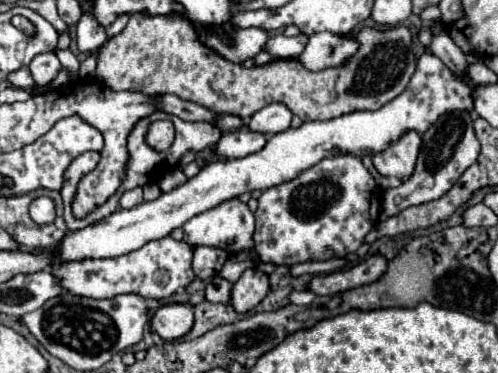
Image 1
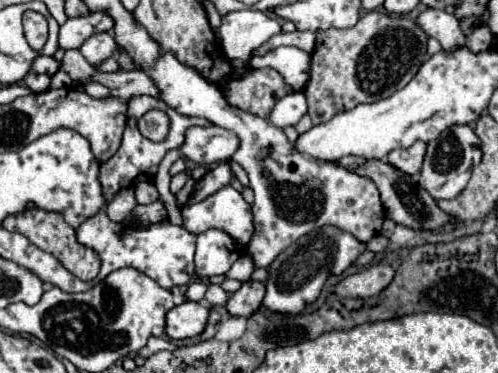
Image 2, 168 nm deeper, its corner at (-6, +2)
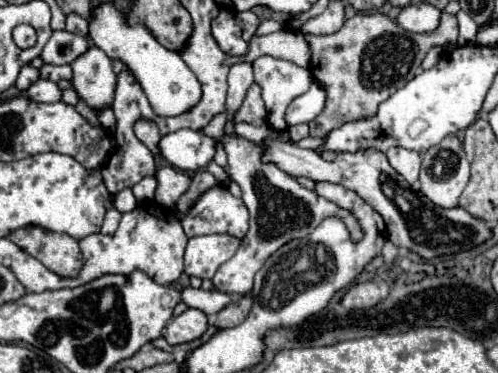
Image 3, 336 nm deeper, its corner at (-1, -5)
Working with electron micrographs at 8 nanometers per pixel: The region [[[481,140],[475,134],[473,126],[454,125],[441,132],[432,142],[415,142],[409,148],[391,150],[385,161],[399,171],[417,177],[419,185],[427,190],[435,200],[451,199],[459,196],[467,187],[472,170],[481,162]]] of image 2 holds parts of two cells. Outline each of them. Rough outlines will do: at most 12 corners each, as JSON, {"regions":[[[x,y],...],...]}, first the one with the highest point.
{"regions":[[[473,126],[427,143],[416,180],[435,200],[459,196],[481,162]],[[427,143],[395,148],[385,161],[417,177],[426,156]]]}

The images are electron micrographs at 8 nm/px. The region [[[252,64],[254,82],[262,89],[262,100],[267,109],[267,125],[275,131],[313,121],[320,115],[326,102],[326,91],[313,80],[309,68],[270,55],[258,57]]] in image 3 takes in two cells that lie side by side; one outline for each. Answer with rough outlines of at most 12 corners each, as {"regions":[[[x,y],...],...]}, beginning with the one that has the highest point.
{"regions":[[[270,55],[252,64],[267,125],[287,129],[286,108],[313,82],[309,68]],[[313,80],[306,93],[286,108],[287,127],[313,121],[326,91]]]}

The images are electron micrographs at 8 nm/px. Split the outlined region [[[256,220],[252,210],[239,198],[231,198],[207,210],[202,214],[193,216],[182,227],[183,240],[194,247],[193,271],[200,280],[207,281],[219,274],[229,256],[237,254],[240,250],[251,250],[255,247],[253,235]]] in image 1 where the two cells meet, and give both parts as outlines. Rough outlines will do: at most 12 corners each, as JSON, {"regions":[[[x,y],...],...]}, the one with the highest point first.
{"regions":[[[239,198],[197,214],[183,240],[232,256],[254,249],[255,215]],[[194,247],[193,271],[207,281],[219,274],[229,255]]]}

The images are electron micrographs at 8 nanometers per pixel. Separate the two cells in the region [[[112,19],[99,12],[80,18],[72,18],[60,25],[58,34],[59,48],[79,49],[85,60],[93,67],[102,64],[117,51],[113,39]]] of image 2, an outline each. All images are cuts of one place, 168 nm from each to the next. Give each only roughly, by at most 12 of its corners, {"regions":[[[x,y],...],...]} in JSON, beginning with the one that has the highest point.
{"regions":[[[99,12],[60,25],[59,48],[80,48],[112,19]],[[111,32],[91,36],[78,48],[93,67],[117,51]]]}

